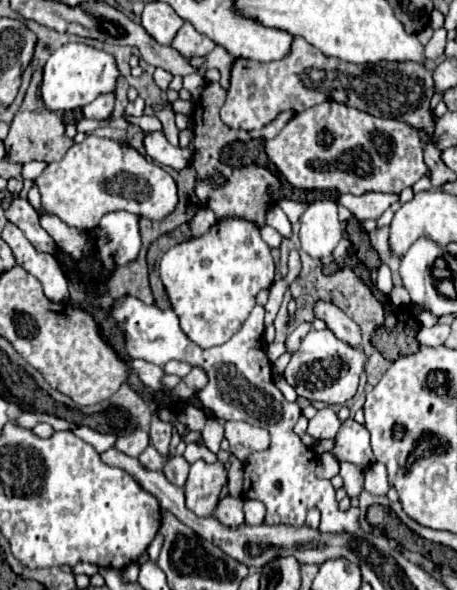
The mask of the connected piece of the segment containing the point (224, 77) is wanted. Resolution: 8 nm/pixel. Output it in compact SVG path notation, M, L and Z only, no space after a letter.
M216 46L206 58L196 58L192 60L192 64L198 70L206 70L206 68L216 68L220 72L220 84L222 88L228 88L230 84L230 66L234 62L234 56L230 56L230 52L226 52L222 46Z

